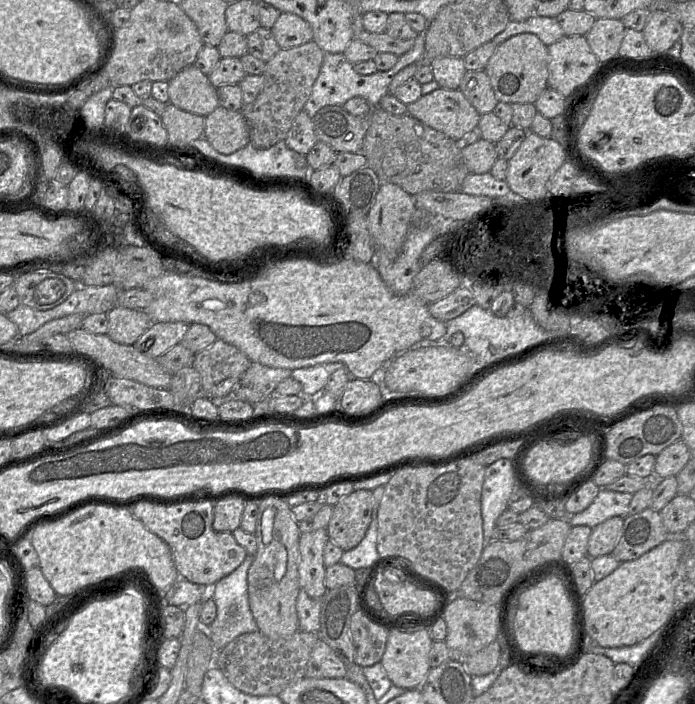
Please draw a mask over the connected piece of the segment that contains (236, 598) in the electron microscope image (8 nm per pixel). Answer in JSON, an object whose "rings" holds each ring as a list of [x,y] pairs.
{"rings":[[[247,555],[243,563],[232,573],[225,576],[216,582],[208,593],[207,597],[212,597],[217,606],[217,615],[213,623],[209,626],[209,628],[204,628],[208,631],[209,637],[216,649],[216,654],[223,650],[230,642],[232,642],[235,638],[242,634],[252,633],[258,631],[257,624],[252,615],[249,600],[248,600],[248,584],[247,584],[247,575],[248,570],[254,560],[254,556]]]}

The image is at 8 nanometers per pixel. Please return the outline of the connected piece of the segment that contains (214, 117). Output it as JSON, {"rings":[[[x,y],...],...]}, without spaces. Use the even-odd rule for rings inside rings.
{"rings":[[[222,106],[205,117],[203,137],[223,155],[231,155],[250,144],[249,129],[242,113]]]}

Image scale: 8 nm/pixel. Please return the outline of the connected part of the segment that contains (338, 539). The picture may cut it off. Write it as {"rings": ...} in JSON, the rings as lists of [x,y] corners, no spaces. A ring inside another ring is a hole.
{"rings":[[[356,490],[335,506],[326,528],[329,540],[344,552],[355,548],[365,537],[371,523],[373,495],[370,490]]]}

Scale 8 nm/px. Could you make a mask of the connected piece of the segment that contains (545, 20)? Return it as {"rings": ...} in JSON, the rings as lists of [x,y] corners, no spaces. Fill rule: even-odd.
{"rings":[[[533,15],[525,21],[511,20],[506,28],[493,38],[492,42],[498,46],[508,38],[521,33],[536,35],[547,47],[565,36],[556,17]]]}

